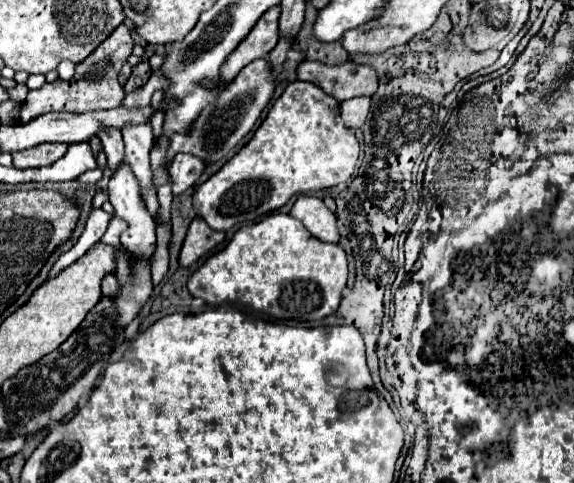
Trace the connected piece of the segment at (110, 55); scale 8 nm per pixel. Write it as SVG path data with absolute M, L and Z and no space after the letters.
M119 25L109 39L105 39L103 45L99 45L93 55L89 55L89 59L83 59L77 67L75 67L75 75L69 81L53 81L53 83L45 83L41 89L29 91L27 99L21 103L21 123L33 121L37 115L45 115L51 112L70 112L85 113L85 111L93 111L93 109L115 109L121 105L121 99L125 99L125 91L117 81L117 75L121 71L121 67L127 63L129 55L133 51L133 39L131 33L125 25Z

